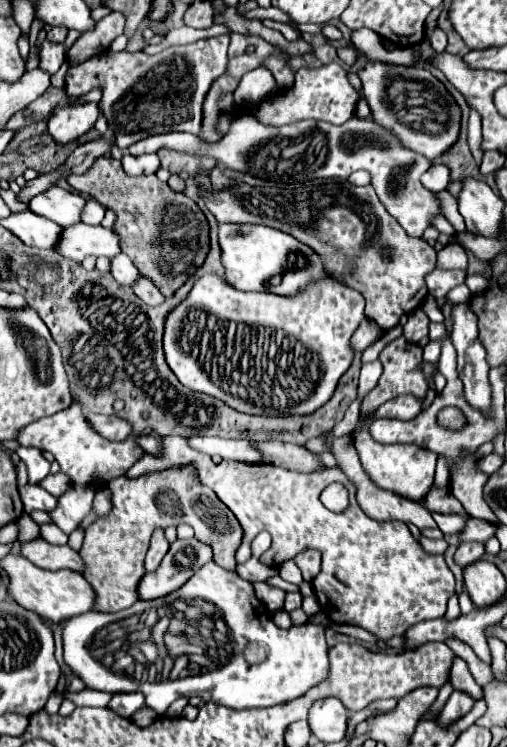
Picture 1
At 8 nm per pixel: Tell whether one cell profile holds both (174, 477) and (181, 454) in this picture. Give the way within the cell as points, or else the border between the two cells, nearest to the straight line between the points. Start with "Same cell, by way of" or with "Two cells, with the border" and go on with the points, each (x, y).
Two cells, with the border (135, 477), (167, 468), (183, 467), (188, 463), (192, 463), (196, 473), (199, 475), (200, 483), (212, 489)

